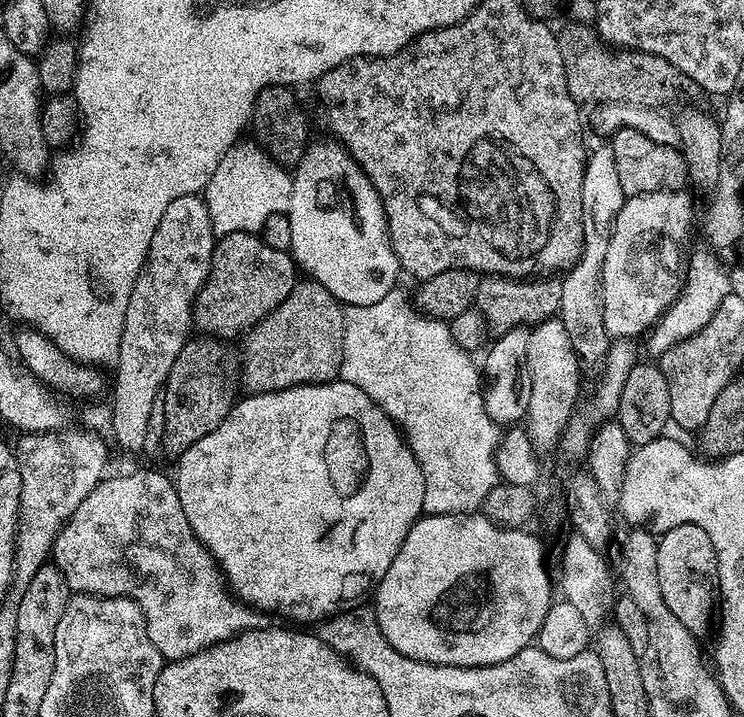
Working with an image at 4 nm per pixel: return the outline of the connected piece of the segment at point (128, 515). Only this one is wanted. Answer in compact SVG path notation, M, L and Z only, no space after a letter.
M132 472L129 476L111 476L90 490L82 506L74 510L68 523L57 534L50 553L55 567L60 569L73 593L125 596L135 600L146 618L150 642L154 642L168 662L198 654L242 632L265 627L265 617L234 595L220 564L194 534L190 522L186 522L186 510L178 498L171 475Z

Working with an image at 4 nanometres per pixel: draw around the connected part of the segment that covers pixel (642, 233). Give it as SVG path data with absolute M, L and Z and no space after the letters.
M684 190L643 192L625 199L622 210L618 210L618 218L612 223L610 247L602 266L602 306L609 337L616 339L617 336L620 342L627 341L624 340L627 336L643 337L678 298L684 288L684 275L688 272L688 235L691 232L692 200Z

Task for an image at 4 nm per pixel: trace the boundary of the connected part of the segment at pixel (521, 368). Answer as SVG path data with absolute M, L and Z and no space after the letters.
M521 326L499 333L487 349L484 364L482 360L482 383L486 412L496 424L512 426L523 421L530 406L530 334L532 328Z

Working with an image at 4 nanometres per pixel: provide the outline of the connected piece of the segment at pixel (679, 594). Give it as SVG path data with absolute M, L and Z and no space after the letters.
M693 524L674 526L659 537L658 590L662 590L662 599L665 600L666 606L670 606L670 610L678 617L678 622L682 622L682 626L686 626L686 630L703 634L707 630L712 616L714 620L714 605L718 600L717 574L718 566L716 565L714 546L710 542L710 534L706 534L706 530L702 530L702 526Z

